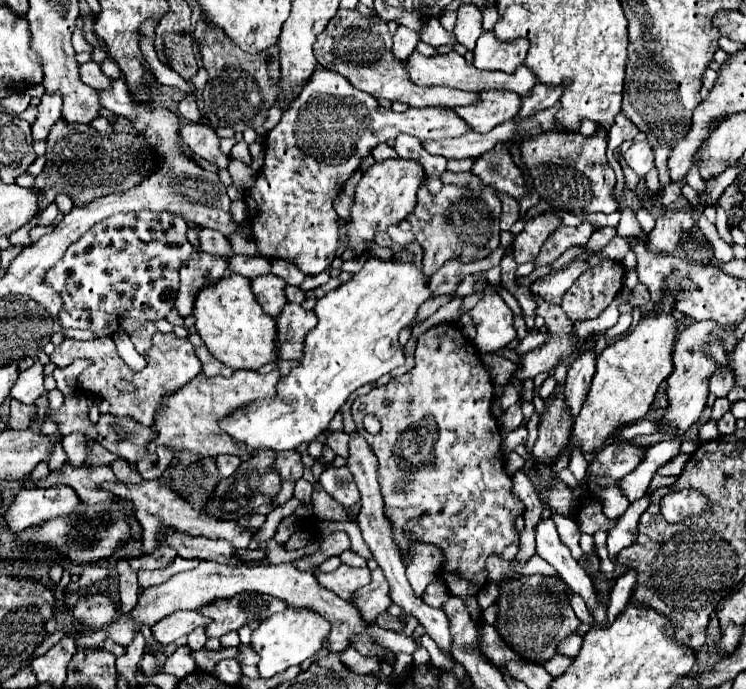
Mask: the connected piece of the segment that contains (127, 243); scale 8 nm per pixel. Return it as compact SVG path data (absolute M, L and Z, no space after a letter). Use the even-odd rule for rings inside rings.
M140 210L138 218L128 214L114 214L98 224L94 224L82 238L68 246L60 262L56 262L46 272L46 284L54 288L62 298L60 310L60 324L64 328L80 328L102 332L110 328L112 332L132 334L140 330L146 322L158 322L168 316L174 308L174 300L178 296L180 286L180 266L200 252L200 246L192 246L186 238L188 222L182 216L170 212L152 212Z

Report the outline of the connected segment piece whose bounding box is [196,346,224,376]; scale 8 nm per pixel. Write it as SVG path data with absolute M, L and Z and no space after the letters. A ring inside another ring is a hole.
M206 346L196 348L196 356L200 358L200 362L202 362L202 370L204 370L206 376L218 376L218 374L222 372L224 364L218 362L216 358L212 358L212 354L206 350Z

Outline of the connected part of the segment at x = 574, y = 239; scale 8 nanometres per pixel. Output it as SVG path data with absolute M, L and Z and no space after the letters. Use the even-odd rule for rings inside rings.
M582 222L578 226L566 226L562 224L556 232L552 232L548 236L548 240L544 242L538 258L536 258L536 266L546 266L552 264L560 254L564 254L568 248L572 246L582 246L588 242L590 234L594 232L594 226L590 222Z

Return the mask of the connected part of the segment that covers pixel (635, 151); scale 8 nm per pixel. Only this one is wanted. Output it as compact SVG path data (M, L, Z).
M634 142L628 152L624 154L624 162L640 176L644 178L648 170L654 168L654 152L648 142Z

